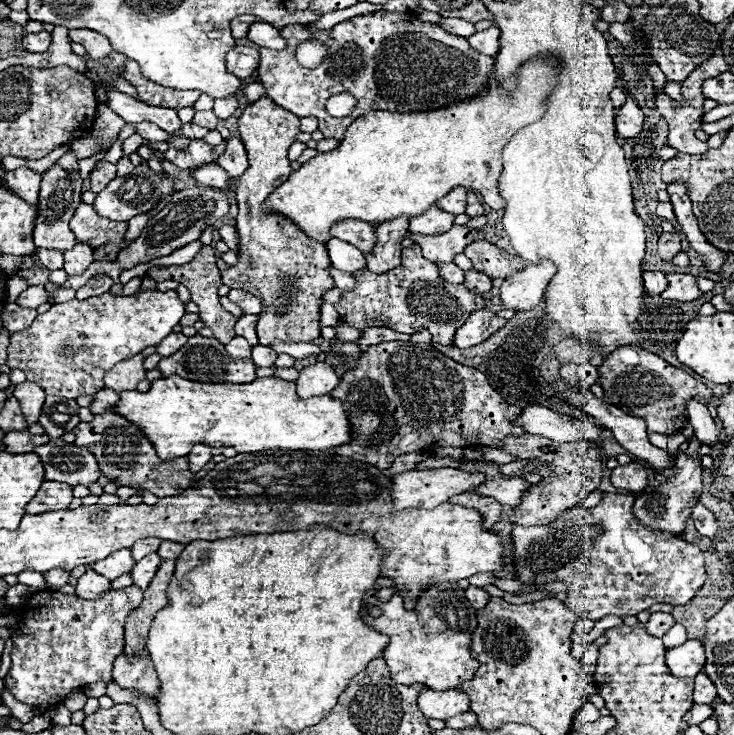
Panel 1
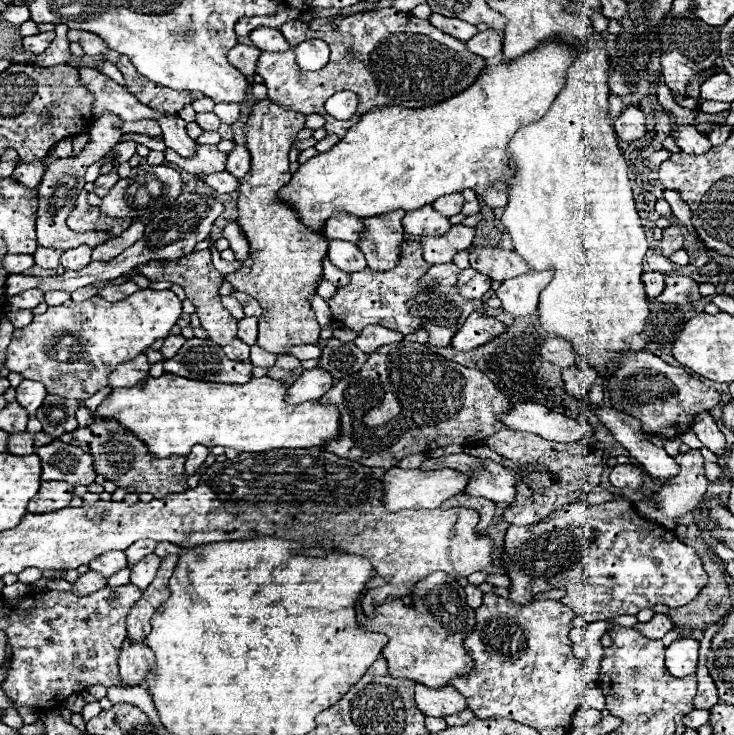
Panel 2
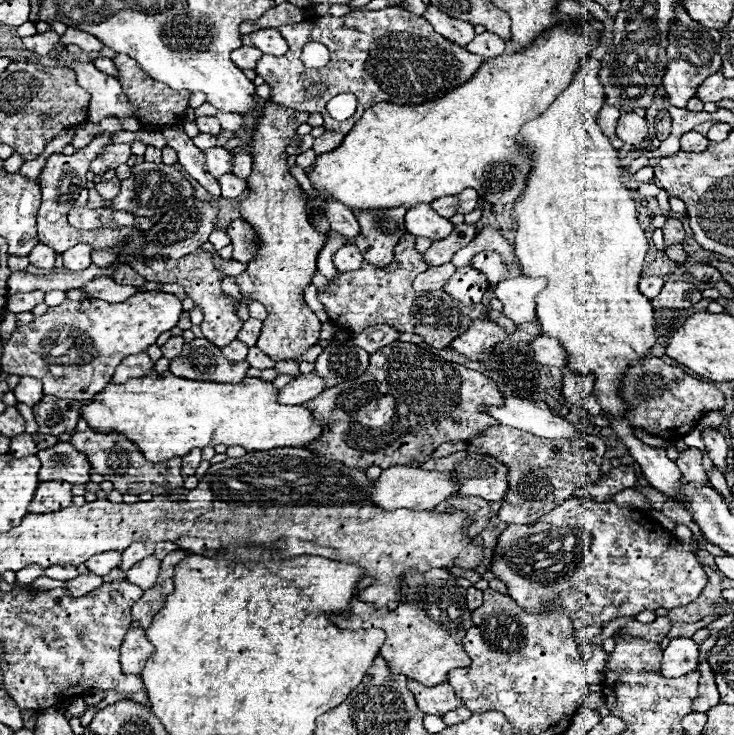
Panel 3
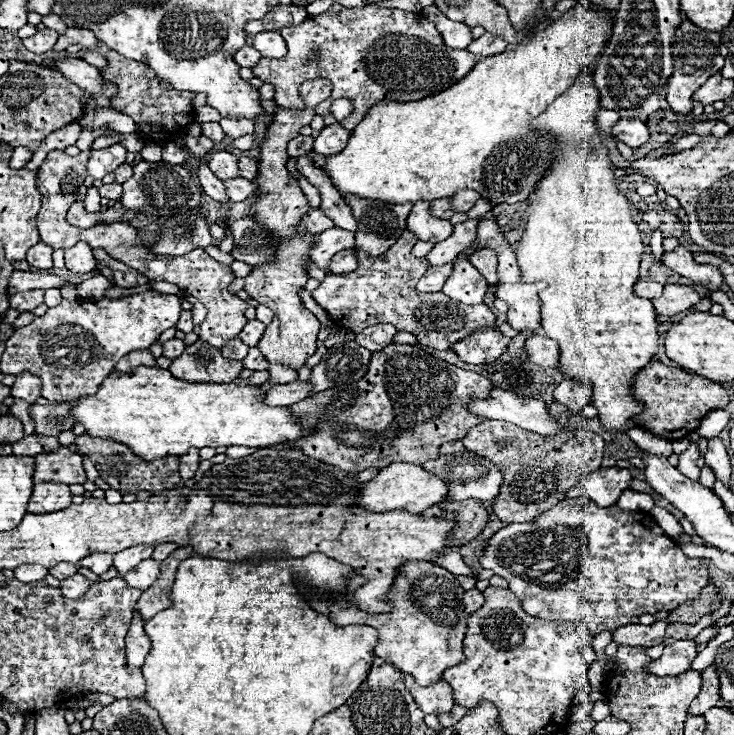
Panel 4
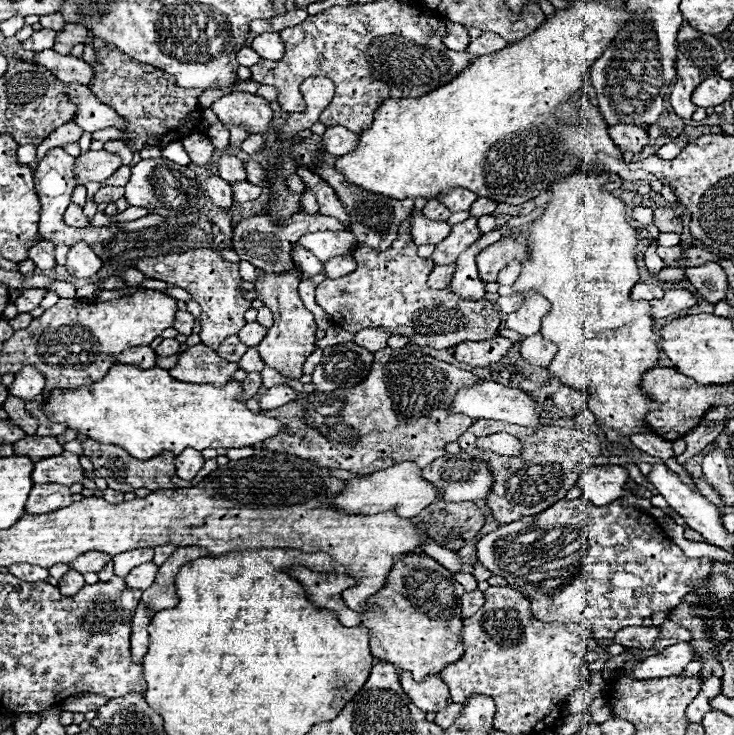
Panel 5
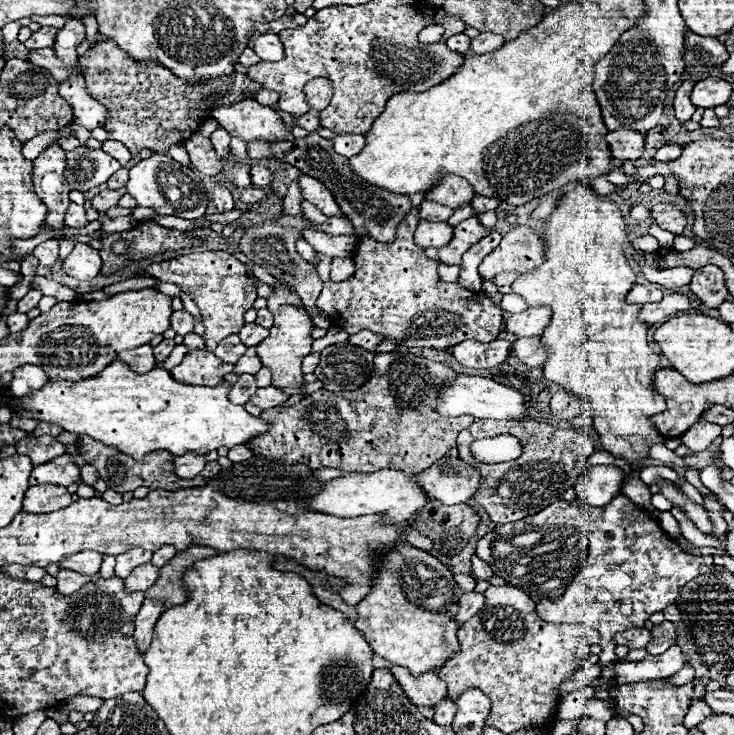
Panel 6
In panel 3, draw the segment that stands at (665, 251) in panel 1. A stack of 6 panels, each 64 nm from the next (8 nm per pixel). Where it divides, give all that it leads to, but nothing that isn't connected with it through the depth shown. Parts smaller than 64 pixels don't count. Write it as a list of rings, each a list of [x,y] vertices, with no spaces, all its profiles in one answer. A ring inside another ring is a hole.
[[[666,216],[666,224],[662,226],[662,232],[664,232],[666,244],[682,244],[684,242],[682,222],[676,220],[676,218],[672,218],[672,216]]]

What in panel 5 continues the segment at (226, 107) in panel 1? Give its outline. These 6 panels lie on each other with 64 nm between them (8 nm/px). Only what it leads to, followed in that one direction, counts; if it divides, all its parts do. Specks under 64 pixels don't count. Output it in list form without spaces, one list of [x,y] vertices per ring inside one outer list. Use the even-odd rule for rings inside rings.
[[[226,126],[230,130],[230,146],[232,148],[240,148],[242,142],[246,140],[246,130],[238,128],[238,126]]]

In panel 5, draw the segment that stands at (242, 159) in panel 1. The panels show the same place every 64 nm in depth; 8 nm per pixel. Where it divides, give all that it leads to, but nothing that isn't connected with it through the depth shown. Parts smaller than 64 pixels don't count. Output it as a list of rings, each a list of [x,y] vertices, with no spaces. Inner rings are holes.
[[[246,162],[244,166],[246,166],[246,178],[248,178],[248,182],[252,182],[252,184],[256,184],[256,186],[266,186],[266,182],[268,182],[266,170],[264,170],[260,164],[256,164],[256,162]]]

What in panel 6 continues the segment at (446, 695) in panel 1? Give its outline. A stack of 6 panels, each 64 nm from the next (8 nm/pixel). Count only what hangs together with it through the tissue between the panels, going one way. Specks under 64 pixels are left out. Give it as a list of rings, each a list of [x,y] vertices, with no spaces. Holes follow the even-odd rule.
[[[388,664],[388,670],[406,692],[410,702],[414,702],[416,706],[436,706],[448,694],[446,684],[434,672],[426,672],[422,674],[422,678],[414,678],[406,668],[398,664]]]

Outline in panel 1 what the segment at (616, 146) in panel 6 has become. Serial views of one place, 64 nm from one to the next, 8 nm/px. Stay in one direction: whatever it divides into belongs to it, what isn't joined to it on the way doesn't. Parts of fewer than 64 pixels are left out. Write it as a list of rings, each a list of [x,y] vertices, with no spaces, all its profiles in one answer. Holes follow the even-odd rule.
[[[628,98],[626,104],[618,110],[616,114],[616,132],[620,138],[634,138],[640,136],[642,132],[642,122],[644,122],[644,114],[640,110],[640,106],[636,104],[636,100]]]

